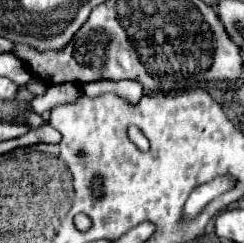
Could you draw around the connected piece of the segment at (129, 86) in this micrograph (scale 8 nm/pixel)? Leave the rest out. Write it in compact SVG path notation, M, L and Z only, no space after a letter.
M95 80L81 84L83 94L103 94L103 92L115 92L123 94L131 102L137 102L143 96L143 86L137 80Z

